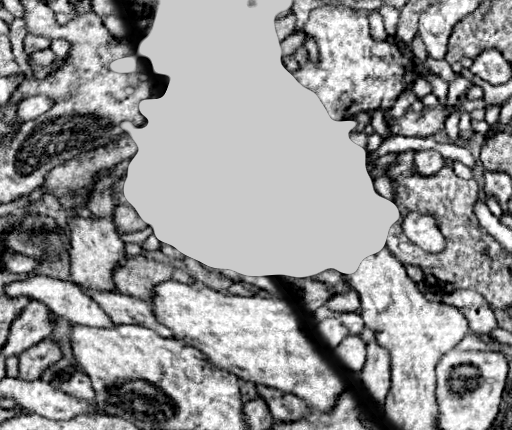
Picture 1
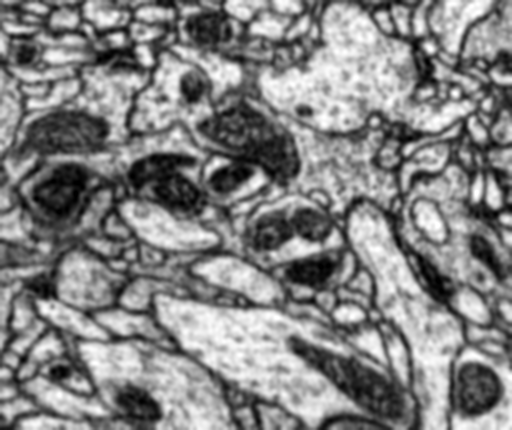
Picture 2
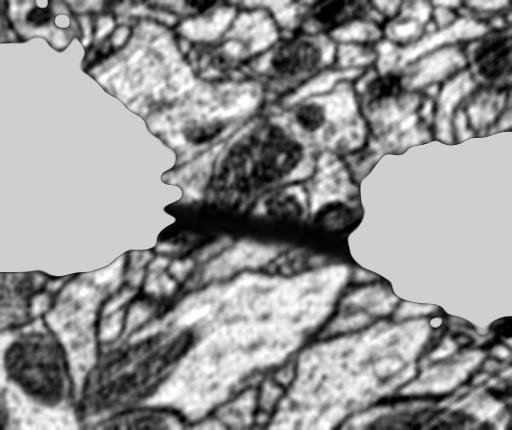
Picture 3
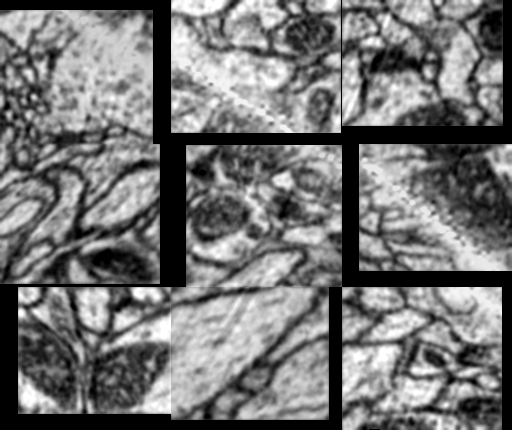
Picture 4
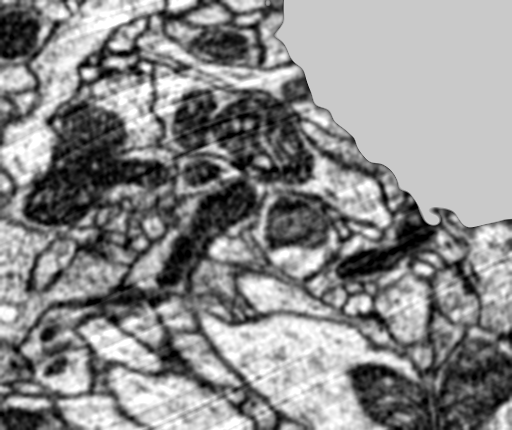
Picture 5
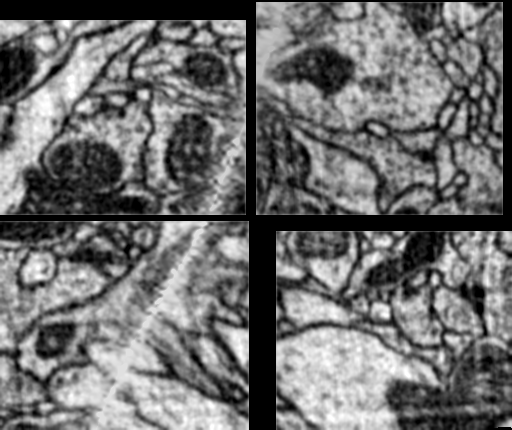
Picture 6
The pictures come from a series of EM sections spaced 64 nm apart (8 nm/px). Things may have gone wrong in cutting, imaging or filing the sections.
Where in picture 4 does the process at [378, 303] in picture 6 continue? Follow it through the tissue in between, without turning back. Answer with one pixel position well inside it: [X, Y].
[145, 293]

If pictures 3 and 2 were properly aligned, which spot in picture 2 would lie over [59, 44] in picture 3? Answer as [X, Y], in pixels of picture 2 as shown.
[448, 24]

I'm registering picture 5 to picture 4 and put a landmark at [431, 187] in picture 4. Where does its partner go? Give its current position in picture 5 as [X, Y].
[106, 174]

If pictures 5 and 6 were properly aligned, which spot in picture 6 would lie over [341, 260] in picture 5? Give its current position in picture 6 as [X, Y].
[363, 271]

